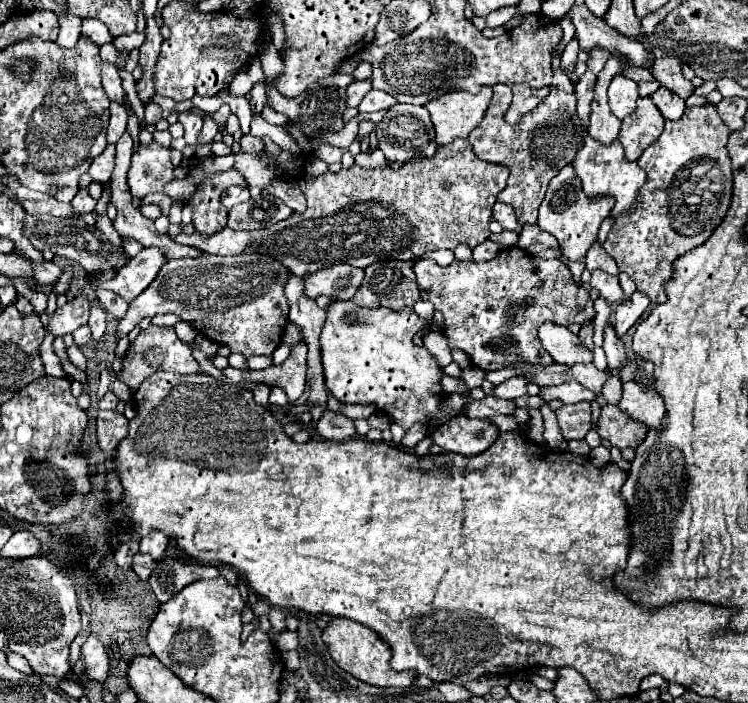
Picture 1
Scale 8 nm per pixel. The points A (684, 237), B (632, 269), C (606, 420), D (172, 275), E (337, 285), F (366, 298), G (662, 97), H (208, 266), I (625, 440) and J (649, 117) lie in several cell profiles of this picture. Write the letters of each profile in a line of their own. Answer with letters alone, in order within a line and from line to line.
A B
C I
D H
E
F
G
J

